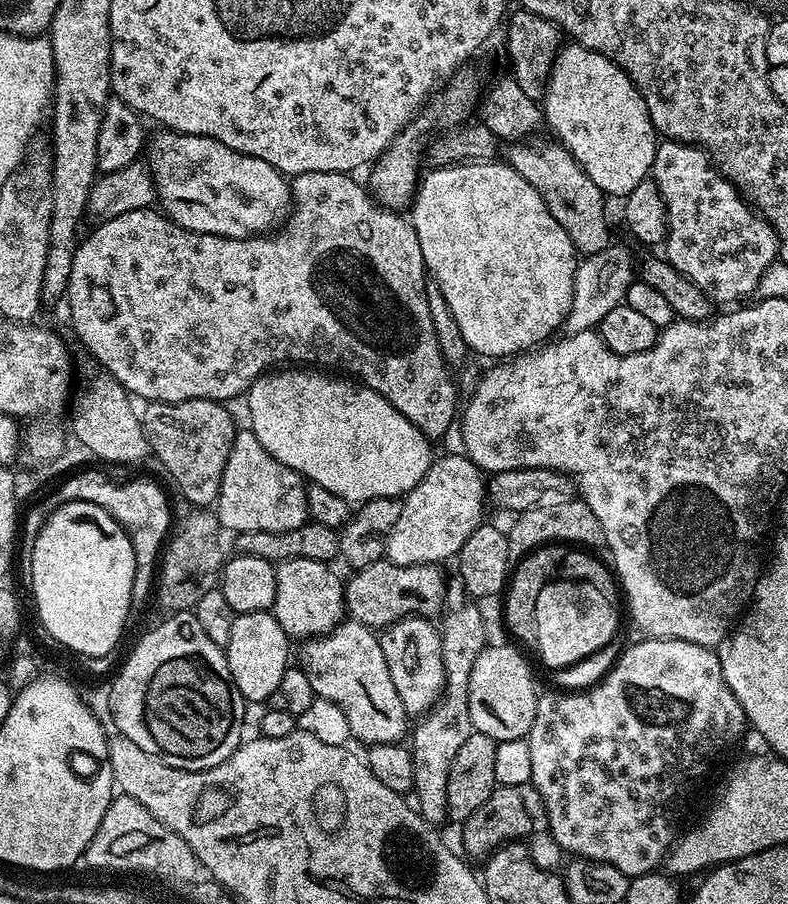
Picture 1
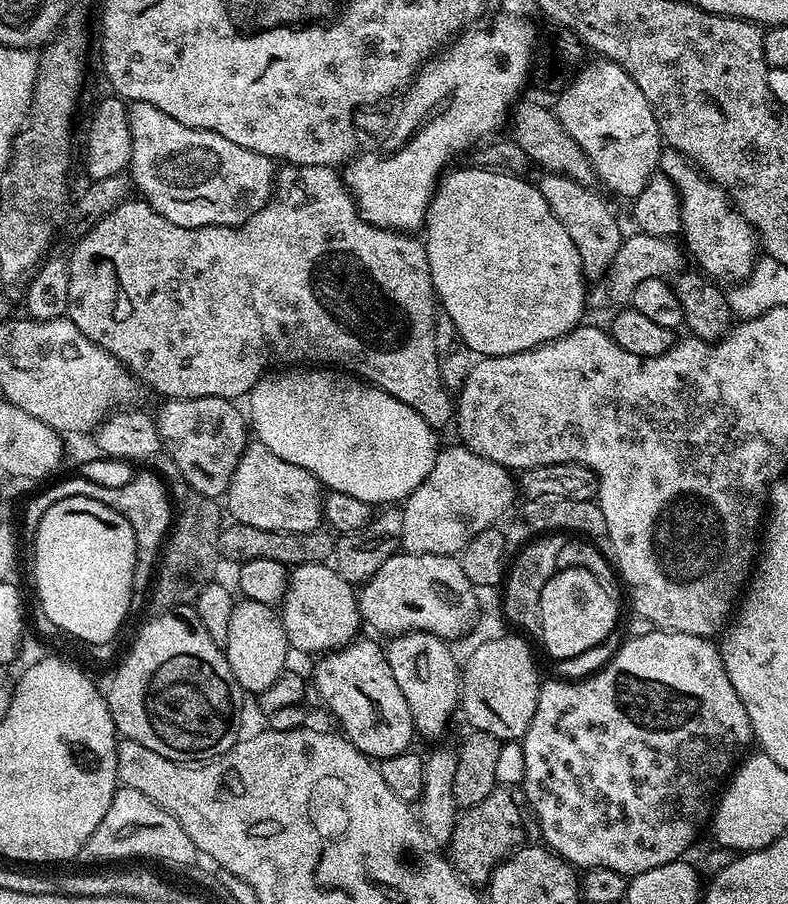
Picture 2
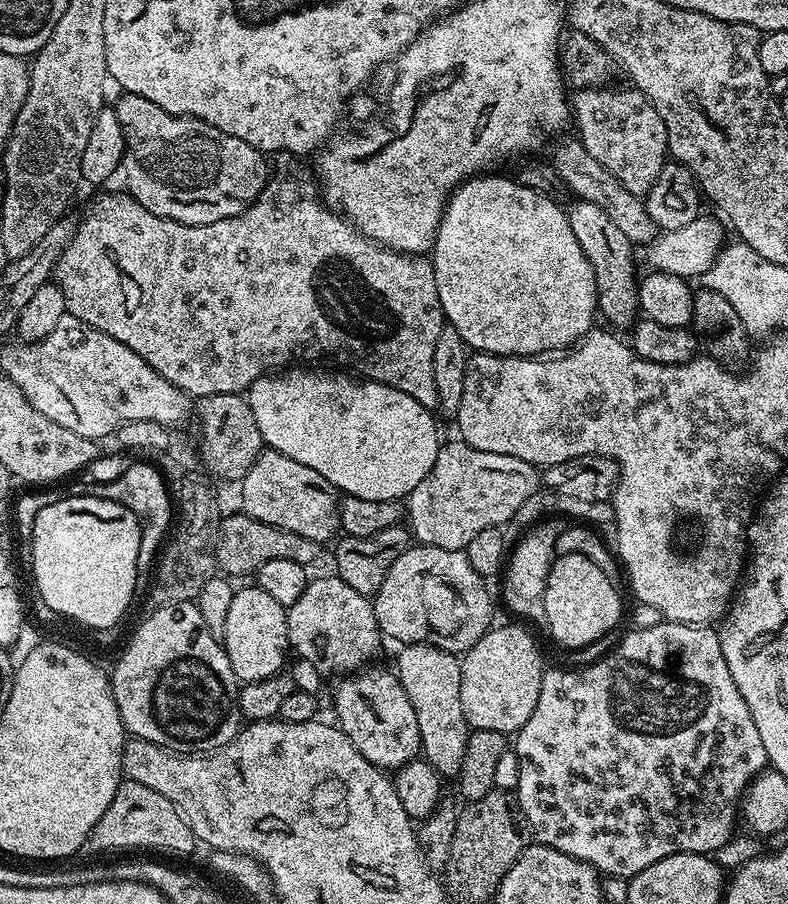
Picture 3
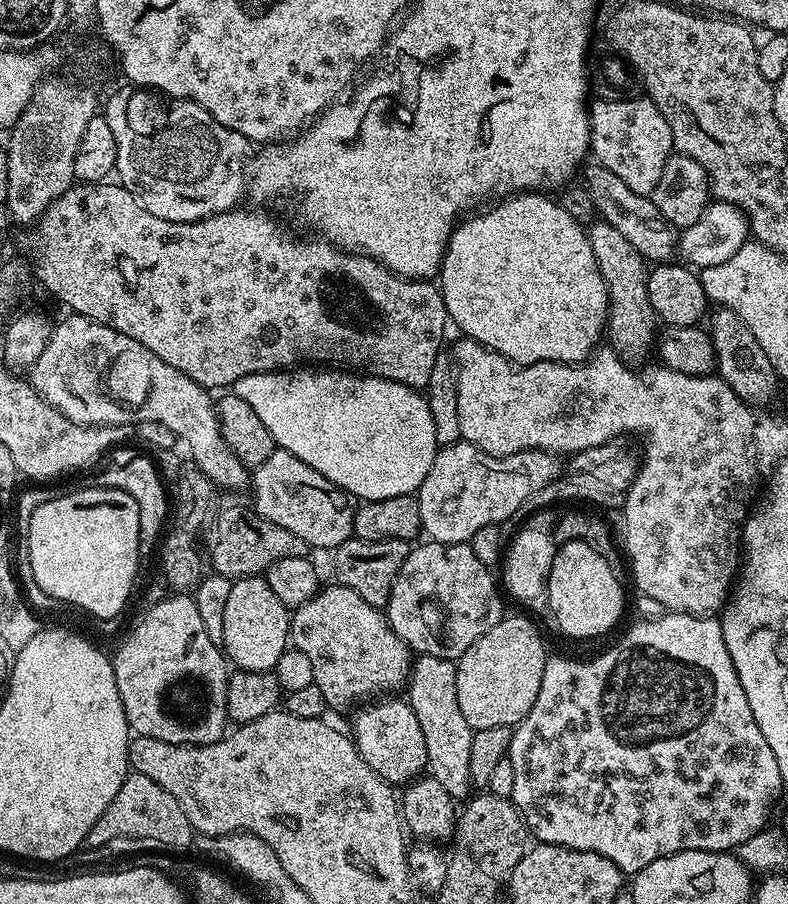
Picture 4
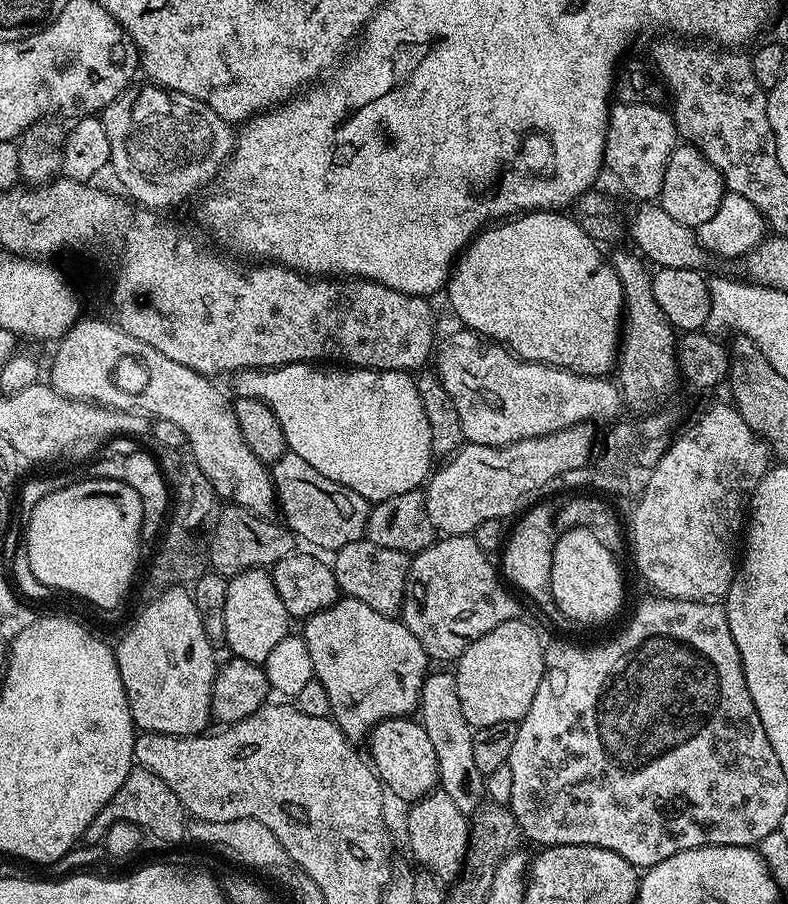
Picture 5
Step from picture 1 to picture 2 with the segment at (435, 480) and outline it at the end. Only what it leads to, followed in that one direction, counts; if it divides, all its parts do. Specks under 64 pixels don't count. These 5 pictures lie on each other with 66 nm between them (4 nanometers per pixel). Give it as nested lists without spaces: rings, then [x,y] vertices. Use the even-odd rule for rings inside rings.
[[[441,447],[422,486],[403,501],[404,517],[399,539],[403,551],[443,556],[463,552],[466,542],[470,542],[474,534],[482,534],[482,530],[493,527],[496,519],[508,507],[513,507],[512,499],[518,496],[518,484],[512,476],[513,473],[498,462],[482,458],[466,447]]]

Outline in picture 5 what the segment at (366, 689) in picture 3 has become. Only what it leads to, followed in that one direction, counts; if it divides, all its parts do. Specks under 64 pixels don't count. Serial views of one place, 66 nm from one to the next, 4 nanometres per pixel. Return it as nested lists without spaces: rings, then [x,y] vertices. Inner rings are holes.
[[[395,716],[393,720],[384,720],[372,729],[367,744],[370,763],[381,784],[391,795],[393,792],[400,800],[415,802],[437,787],[438,758],[419,719]]]

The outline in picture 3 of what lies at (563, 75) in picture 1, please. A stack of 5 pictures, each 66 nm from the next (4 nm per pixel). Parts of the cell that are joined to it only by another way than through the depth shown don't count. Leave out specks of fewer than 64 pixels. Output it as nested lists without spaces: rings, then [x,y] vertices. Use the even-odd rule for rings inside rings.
[[[634,86],[612,87],[579,89],[571,97],[570,116],[574,121],[574,128],[576,124],[580,131],[577,132],[578,139],[584,143],[586,150],[590,150],[590,154],[594,154],[594,158],[598,158],[598,162],[602,162],[602,166],[610,170],[610,174],[614,174],[614,178],[618,178],[618,182],[622,182],[626,190],[630,190],[635,196],[643,197],[654,186],[662,166],[669,159],[668,131],[662,118],[658,118],[658,110],[654,110],[651,102],[638,89]]]

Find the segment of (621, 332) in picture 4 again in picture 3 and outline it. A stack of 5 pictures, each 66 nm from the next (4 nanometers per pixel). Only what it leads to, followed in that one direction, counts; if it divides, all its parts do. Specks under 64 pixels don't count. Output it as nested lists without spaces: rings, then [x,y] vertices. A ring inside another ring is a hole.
[[[577,199],[567,205],[570,230],[574,230],[574,238],[578,238],[578,246],[586,254],[596,279],[596,303],[601,317],[609,320],[611,327],[616,330],[627,329],[637,319],[640,312],[638,302],[638,275],[636,276],[636,260],[632,257],[634,245],[628,241],[626,234],[618,230],[618,225],[610,219],[610,214],[594,202]]]

